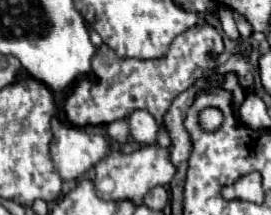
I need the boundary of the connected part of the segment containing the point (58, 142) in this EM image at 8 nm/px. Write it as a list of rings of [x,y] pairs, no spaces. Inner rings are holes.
[[[51,121],[53,141],[49,147],[55,169],[61,179],[81,179],[91,165],[107,155],[109,141],[103,135],[87,135],[79,127],[65,127],[63,123]]]

